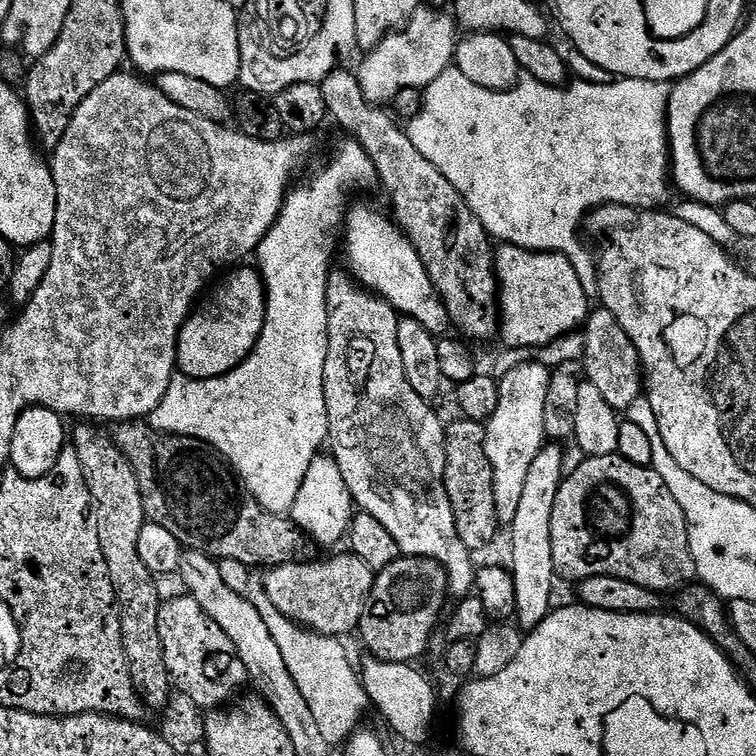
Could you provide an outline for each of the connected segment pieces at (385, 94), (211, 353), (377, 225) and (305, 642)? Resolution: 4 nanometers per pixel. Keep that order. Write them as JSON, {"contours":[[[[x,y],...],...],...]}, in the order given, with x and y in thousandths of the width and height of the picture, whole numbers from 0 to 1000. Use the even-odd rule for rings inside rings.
{"contours":[[[[558,8],[530,40],[509,48],[471,93],[476,104],[491,103],[483,115],[487,132],[492,138],[511,140],[536,118],[565,116],[602,81],[606,57],[603,37],[604,28],[595,16]]],[[[333,352],[313,353],[296,368],[296,377],[274,393],[275,402],[266,401],[255,411],[238,439],[235,487],[250,503],[276,503],[308,492],[332,471],[349,440],[349,427],[354,423],[351,394],[344,392],[344,370],[333,365]]],[[[471,275],[459,282],[460,349],[464,364],[483,382],[513,398],[525,413],[545,418],[573,442],[594,433],[593,411],[577,385],[574,373],[550,333],[545,319],[534,311],[528,295],[517,284],[507,286],[497,275]]],[[[386,828],[382,836],[372,835],[368,845],[373,868],[378,870],[378,878],[384,881],[384,889],[389,892],[389,899],[399,913],[399,921],[405,923],[405,929],[410,929],[426,971],[431,971],[431,976],[442,987],[464,979],[478,962],[476,951],[480,950],[481,940],[485,937],[488,939],[489,927],[479,894],[471,890],[471,884],[455,858],[456,848],[397,828]]]]}

